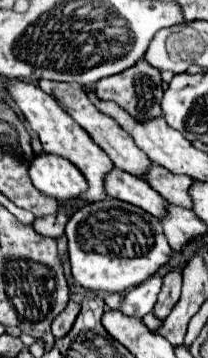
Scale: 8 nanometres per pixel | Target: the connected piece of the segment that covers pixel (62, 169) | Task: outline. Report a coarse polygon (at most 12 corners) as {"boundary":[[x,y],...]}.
{"boundary":[[37,155],[29,175],[43,195],[73,201],[83,173],[57,155]]}

